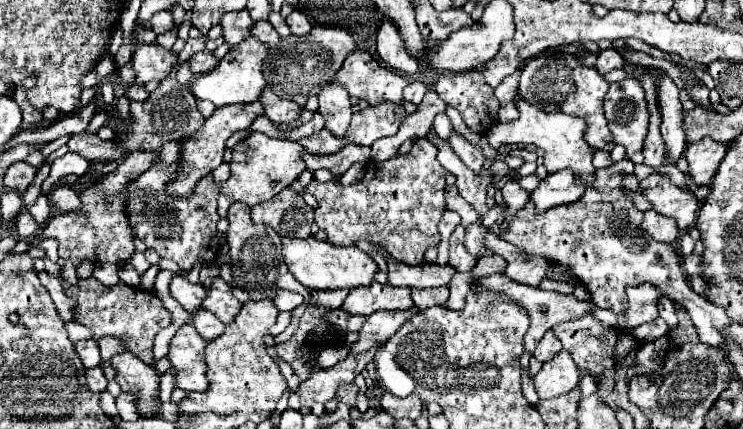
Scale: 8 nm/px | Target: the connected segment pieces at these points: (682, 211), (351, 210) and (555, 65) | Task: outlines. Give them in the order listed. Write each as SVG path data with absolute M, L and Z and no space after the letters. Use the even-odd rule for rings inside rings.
M651 174L647 180L641 182L643 194L647 200L651 200L653 210L663 216L671 216L677 220L677 226L681 230L687 230L695 222L695 212L699 210L699 198L695 194L689 194L685 188L675 186L669 176L665 174Z
M427 137L420 138L413 142L409 154L396 154L387 162L369 162L363 180L357 184L343 186L339 182L321 184L311 180L307 190L317 200L313 208L317 226L327 232L327 240L333 244L353 246L363 238L381 244L395 260L407 266L419 266L423 252L441 242L437 224L445 212L448 171L439 164L437 152Z
M545 52L525 62L525 68L521 72L519 80L519 94L533 106L541 108L543 112L565 112L571 116L581 116L587 120L587 132L585 140L591 148L607 150L611 152L615 142L607 128L607 120L603 116L603 96L607 94L609 84L605 78L595 70L581 66L573 54L555 54ZM561 100L561 104L559 104Z

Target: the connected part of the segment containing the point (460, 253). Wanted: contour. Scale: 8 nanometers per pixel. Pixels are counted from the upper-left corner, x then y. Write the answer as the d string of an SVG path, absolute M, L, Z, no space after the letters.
M457 226L453 236L451 236L451 242L449 242L451 246L449 246L449 262L447 262L457 272L469 272L477 264L477 258L473 258L467 252L463 238L465 238L465 226Z

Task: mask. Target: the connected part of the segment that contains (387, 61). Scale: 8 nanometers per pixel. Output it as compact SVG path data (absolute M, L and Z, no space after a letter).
M383 18L377 30L377 54L381 62L391 70L397 70L403 74L415 74L419 68L419 60L415 60L415 56L407 52L403 38L399 36L399 30L387 18Z

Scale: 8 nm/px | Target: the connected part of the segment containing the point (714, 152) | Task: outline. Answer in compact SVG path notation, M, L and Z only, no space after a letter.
M703 138L701 142L695 142L685 150L683 156L689 162L691 176L693 176L693 182L697 186L709 184L713 180L725 152L727 152L727 146L717 144L711 138Z

